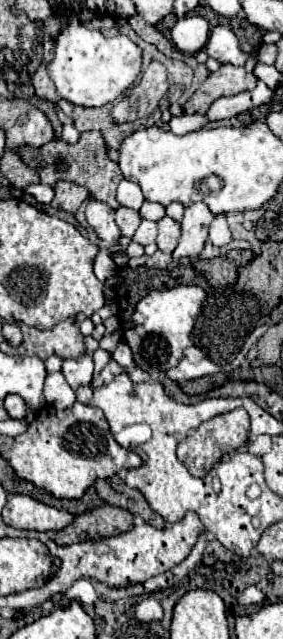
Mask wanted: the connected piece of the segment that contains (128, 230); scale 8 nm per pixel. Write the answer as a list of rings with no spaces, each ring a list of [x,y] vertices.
[[[119,207],[115,211],[115,221],[117,221],[121,231],[120,239],[122,244],[128,245],[137,227],[139,227],[139,213],[129,209],[129,207]]]

